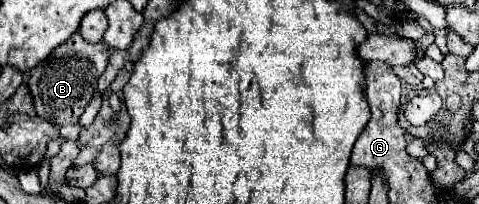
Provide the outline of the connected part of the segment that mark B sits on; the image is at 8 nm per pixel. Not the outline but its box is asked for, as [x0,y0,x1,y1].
[26,32,108,124]

